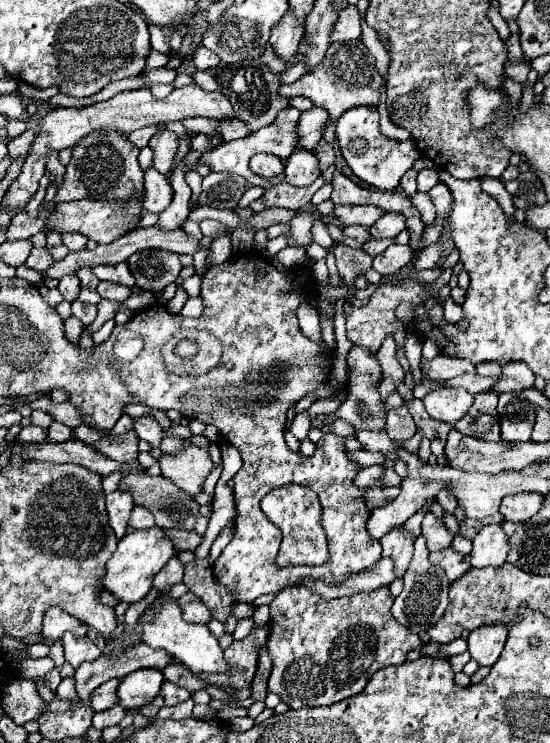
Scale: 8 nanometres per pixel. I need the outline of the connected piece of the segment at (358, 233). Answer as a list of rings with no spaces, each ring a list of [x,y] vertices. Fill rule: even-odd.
[[[349,225],[349,227],[345,227],[345,229],[343,229],[343,235],[345,237],[354,238],[362,243],[371,239],[369,229],[365,229],[365,227],[361,227],[361,225]]]

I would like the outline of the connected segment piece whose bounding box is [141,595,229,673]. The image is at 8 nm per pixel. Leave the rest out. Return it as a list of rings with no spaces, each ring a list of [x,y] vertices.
[[[159,595],[155,599],[155,617],[151,621],[143,621],[141,623],[141,631],[143,631],[143,643],[147,643],[153,649],[163,649],[169,655],[177,657],[189,671],[203,671],[203,673],[221,673],[227,671],[229,665],[223,659],[223,649],[217,643],[217,637],[209,631],[207,625],[201,623],[189,623],[181,617],[181,607],[177,603],[177,599],[167,597],[167,595]]]

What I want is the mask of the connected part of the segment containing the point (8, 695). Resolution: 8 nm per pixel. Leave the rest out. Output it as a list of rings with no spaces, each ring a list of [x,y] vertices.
[[[15,677],[3,689],[5,691],[1,693],[1,707],[11,719],[19,723],[37,719],[45,709],[45,701],[39,697],[37,687],[31,679]]]

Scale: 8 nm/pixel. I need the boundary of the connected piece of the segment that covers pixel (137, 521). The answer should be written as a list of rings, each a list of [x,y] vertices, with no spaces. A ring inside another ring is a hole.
[[[135,507],[131,513],[131,519],[129,519],[129,525],[133,529],[149,529],[155,525],[155,519],[153,519],[151,511],[147,511],[145,507]]]

